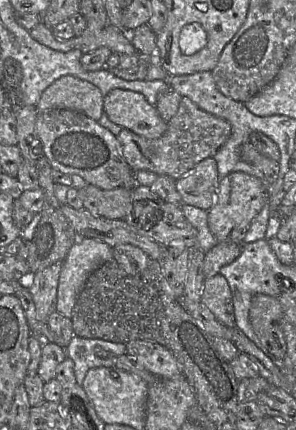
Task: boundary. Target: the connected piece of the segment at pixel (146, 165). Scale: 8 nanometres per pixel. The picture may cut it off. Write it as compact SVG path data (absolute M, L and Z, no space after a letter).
M183 96L177 112L167 122L167 130L162 136L147 139L123 128L116 137L126 162L134 172L147 170L176 180L186 175L202 160L213 157L227 141L230 133L231 125L228 121L202 110L191 99Z

